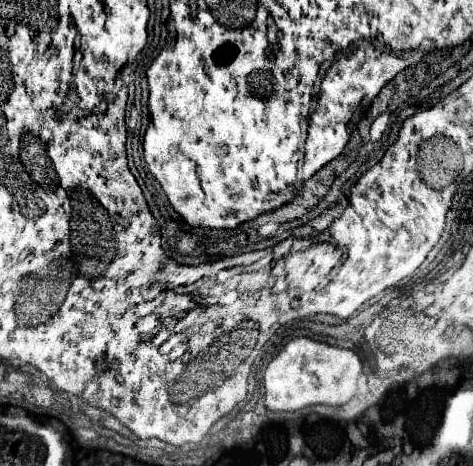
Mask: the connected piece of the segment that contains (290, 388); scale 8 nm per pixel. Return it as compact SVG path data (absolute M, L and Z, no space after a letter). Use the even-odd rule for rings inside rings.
M298 337L268 363L264 373L264 405L272 413L292 413L318 403L344 405L354 397L360 373L362 363L352 349L334 347L310 337Z

